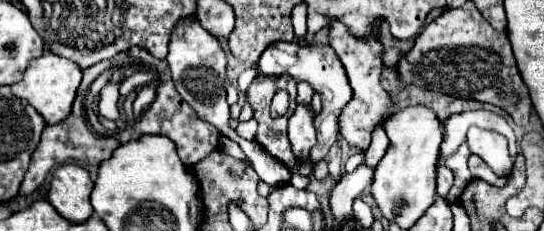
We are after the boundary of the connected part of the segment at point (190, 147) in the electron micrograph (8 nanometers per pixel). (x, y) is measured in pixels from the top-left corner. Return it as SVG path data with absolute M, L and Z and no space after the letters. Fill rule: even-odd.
M157 61L157 71L159 71L157 97L141 117L141 135L155 133L155 135L169 137L175 143L181 161L187 167L191 167L197 161L201 161L205 155L209 155L209 151L213 151L217 147L219 131L211 123L205 123L203 119L199 119L197 113L193 111L193 107L181 99L181 95L177 93L175 85L173 85L173 81L169 77L169 67L167 67L165 61Z

